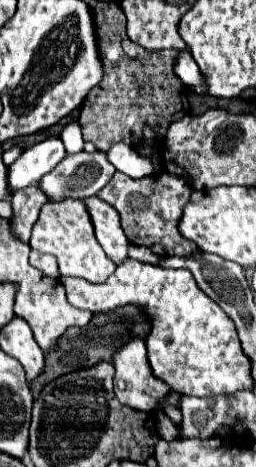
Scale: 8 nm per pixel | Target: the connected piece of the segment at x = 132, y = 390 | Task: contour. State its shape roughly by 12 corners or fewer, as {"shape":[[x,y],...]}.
{"shape":[[133,338],[113,354],[115,396],[153,412],[171,390]]}

